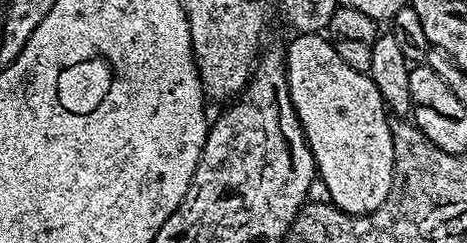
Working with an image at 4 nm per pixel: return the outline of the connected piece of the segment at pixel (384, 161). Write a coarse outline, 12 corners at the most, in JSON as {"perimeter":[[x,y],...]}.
{"perimeter":[[327,36],[286,52],[290,99],[335,208],[382,207],[384,100]]}

